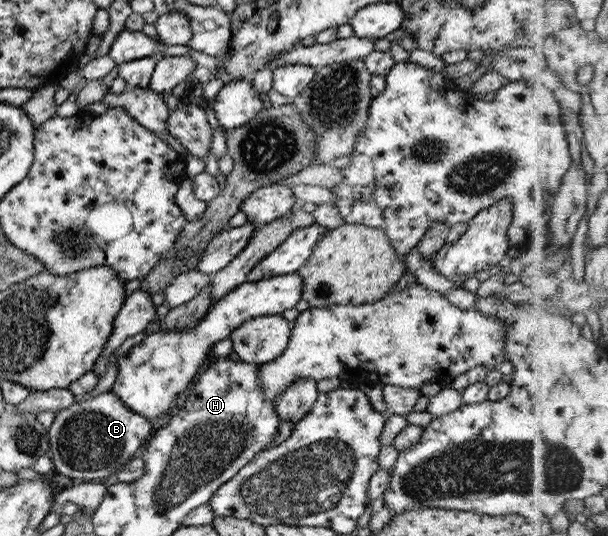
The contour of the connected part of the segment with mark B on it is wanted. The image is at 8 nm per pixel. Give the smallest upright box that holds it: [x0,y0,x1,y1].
[46,391,151,482]

